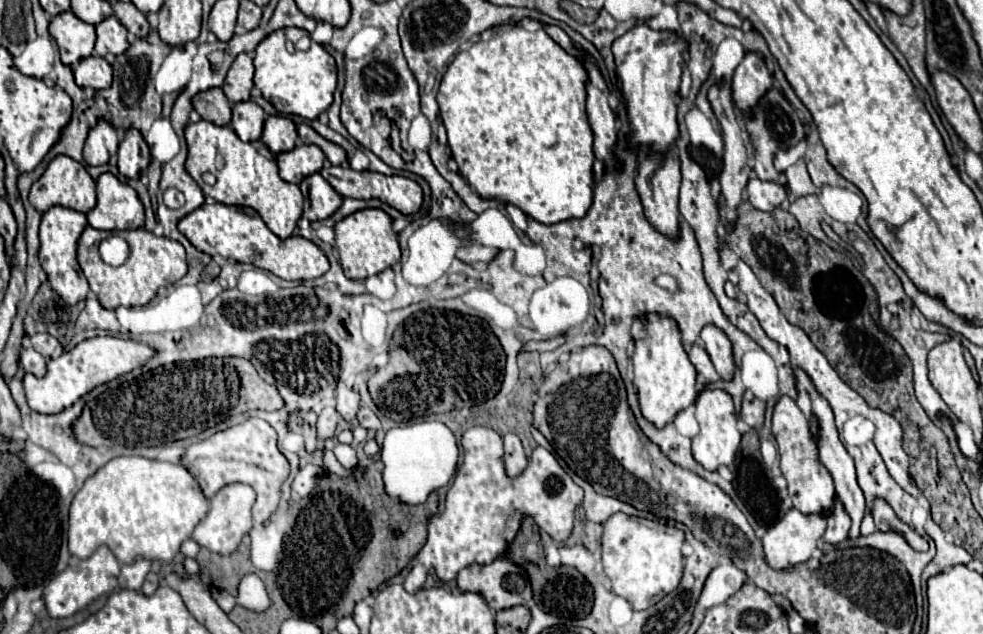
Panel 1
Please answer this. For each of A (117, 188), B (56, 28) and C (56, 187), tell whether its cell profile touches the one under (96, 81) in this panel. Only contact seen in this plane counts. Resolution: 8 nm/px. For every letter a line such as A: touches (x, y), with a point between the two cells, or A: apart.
A: apart
B: touches (82, 59)
C: apart

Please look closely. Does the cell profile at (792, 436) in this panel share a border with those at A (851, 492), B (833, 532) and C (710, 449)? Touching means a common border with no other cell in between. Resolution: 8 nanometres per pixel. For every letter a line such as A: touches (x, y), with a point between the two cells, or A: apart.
A: touches (827, 471)
B: touches (832, 509)
C: apart

